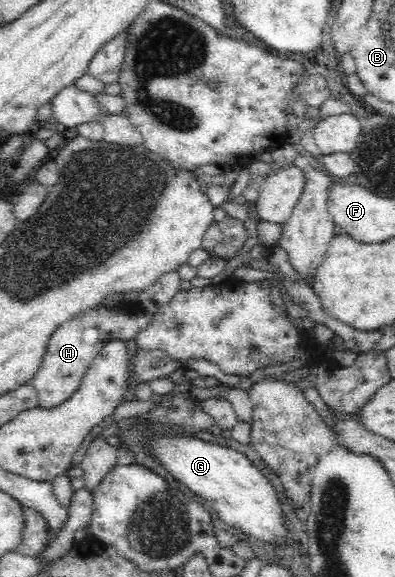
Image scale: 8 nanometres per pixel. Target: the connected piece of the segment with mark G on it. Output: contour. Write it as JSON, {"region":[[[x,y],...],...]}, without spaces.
{"region":[[[154,436],[152,452],[170,474],[192,492],[210,502],[218,517],[228,526],[254,537],[262,545],[289,545],[289,532],[281,507],[270,481],[245,455],[232,448],[196,440],[190,436]]]}

